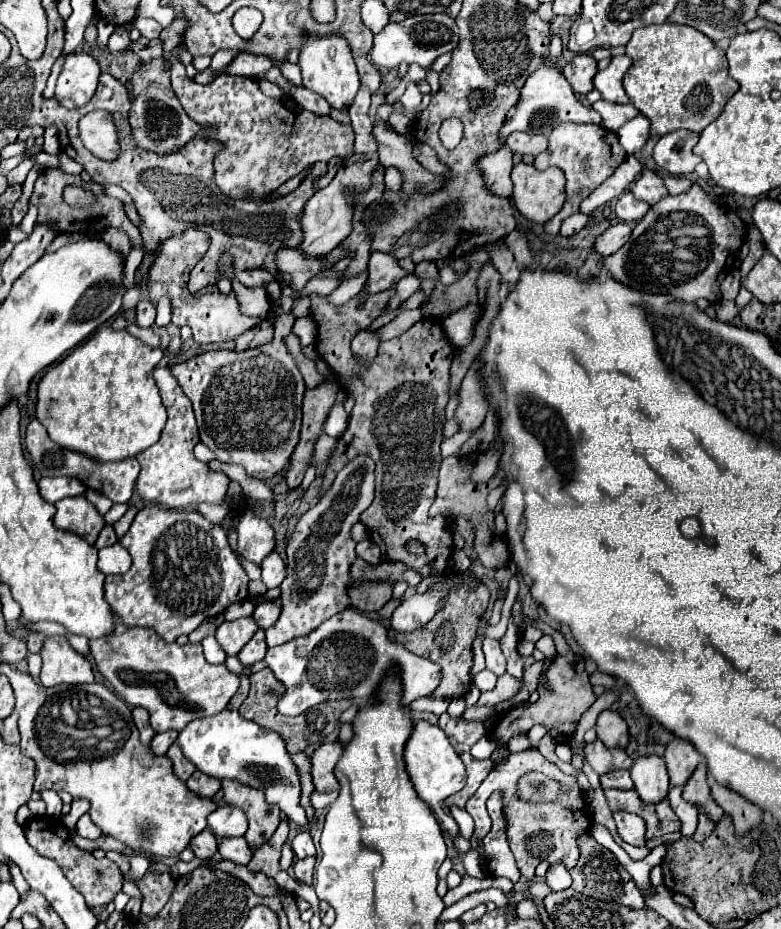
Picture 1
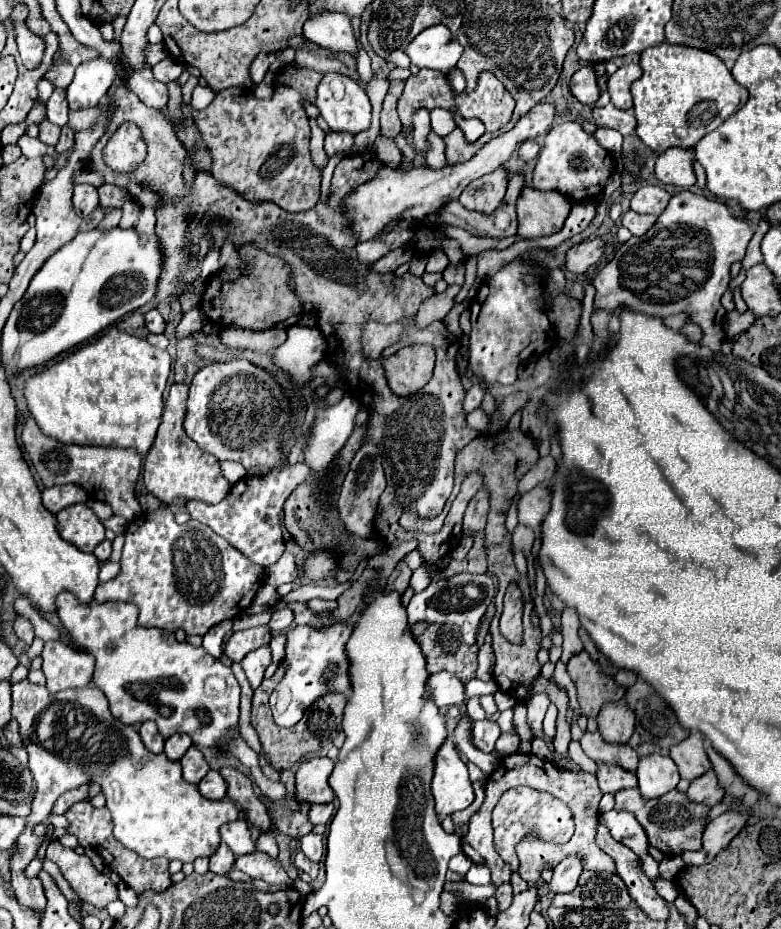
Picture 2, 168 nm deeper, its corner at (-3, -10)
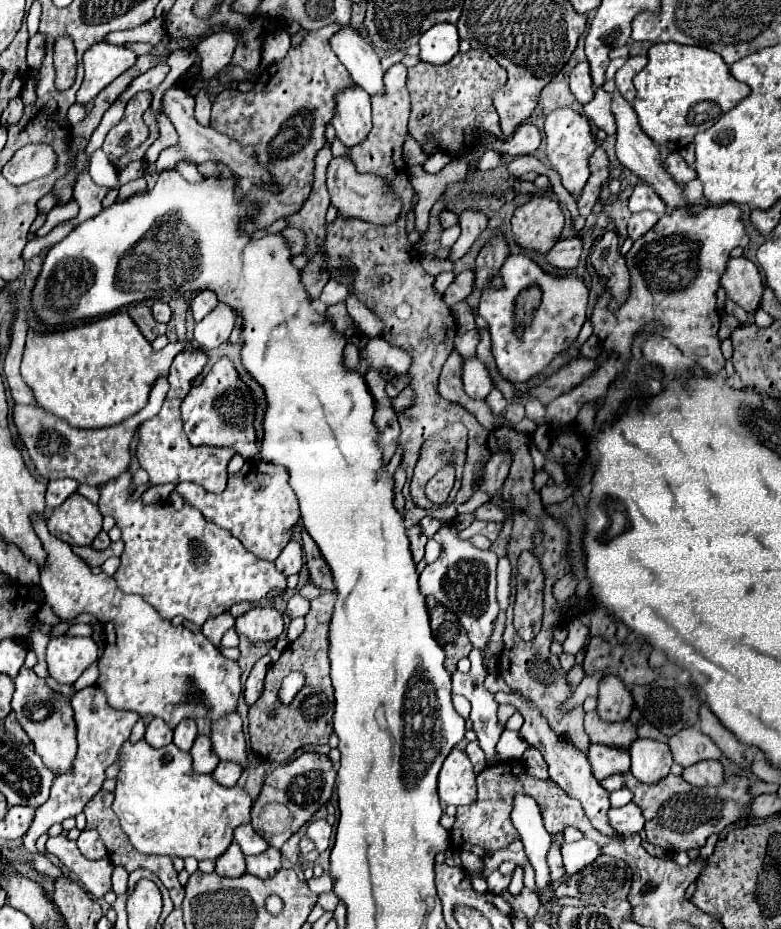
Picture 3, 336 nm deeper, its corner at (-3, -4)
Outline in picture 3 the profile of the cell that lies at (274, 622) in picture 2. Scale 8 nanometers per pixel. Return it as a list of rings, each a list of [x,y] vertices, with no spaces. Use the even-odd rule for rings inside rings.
[[[296,593],[296,595],[290,597],[290,601],[288,601],[286,617],[290,617],[290,619],[294,619],[294,617],[304,617],[304,615],[308,613],[308,609],[310,609],[310,601]]]

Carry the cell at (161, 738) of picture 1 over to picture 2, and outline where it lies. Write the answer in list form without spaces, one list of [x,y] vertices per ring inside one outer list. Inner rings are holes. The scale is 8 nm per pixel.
[[[172,735],[172,737],[166,739],[164,753],[166,753],[168,759],[176,761],[176,759],[180,759],[188,751],[190,745],[192,745],[192,739],[188,739],[188,735]]]

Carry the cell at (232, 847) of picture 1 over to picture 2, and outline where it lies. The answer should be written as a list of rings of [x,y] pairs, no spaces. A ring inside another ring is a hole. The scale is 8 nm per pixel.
[[[260,851],[240,855],[234,863],[234,869],[240,869],[240,871],[244,871],[246,875],[250,875],[254,879],[262,879],[272,887],[292,885],[292,879],[286,875],[286,871],[278,863],[278,859],[272,859],[266,853],[260,853]]]

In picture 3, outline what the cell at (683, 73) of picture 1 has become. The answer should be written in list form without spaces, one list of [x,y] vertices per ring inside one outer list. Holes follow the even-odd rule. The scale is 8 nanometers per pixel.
[[[654,43],[648,51],[648,65],[634,77],[638,91],[634,111],[644,133],[658,145],[680,151],[694,141],[694,135],[712,127],[724,113],[738,105],[750,87],[736,81],[718,53],[704,47],[680,43]]]

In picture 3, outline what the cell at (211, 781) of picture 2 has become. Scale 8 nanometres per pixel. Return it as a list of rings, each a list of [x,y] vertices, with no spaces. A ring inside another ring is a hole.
[[[222,761],[216,771],[214,771],[214,779],[224,785],[224,787],[234,787],[242,775],[244,767],[240,763],[234,763],[234,761]]]

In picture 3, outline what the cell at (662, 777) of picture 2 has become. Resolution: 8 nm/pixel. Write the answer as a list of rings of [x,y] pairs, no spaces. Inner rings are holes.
[[[636,739],[628,749],[632,759],[632,775],[644,783],[658,783],[670,773],[670,747],[656,739]]]

